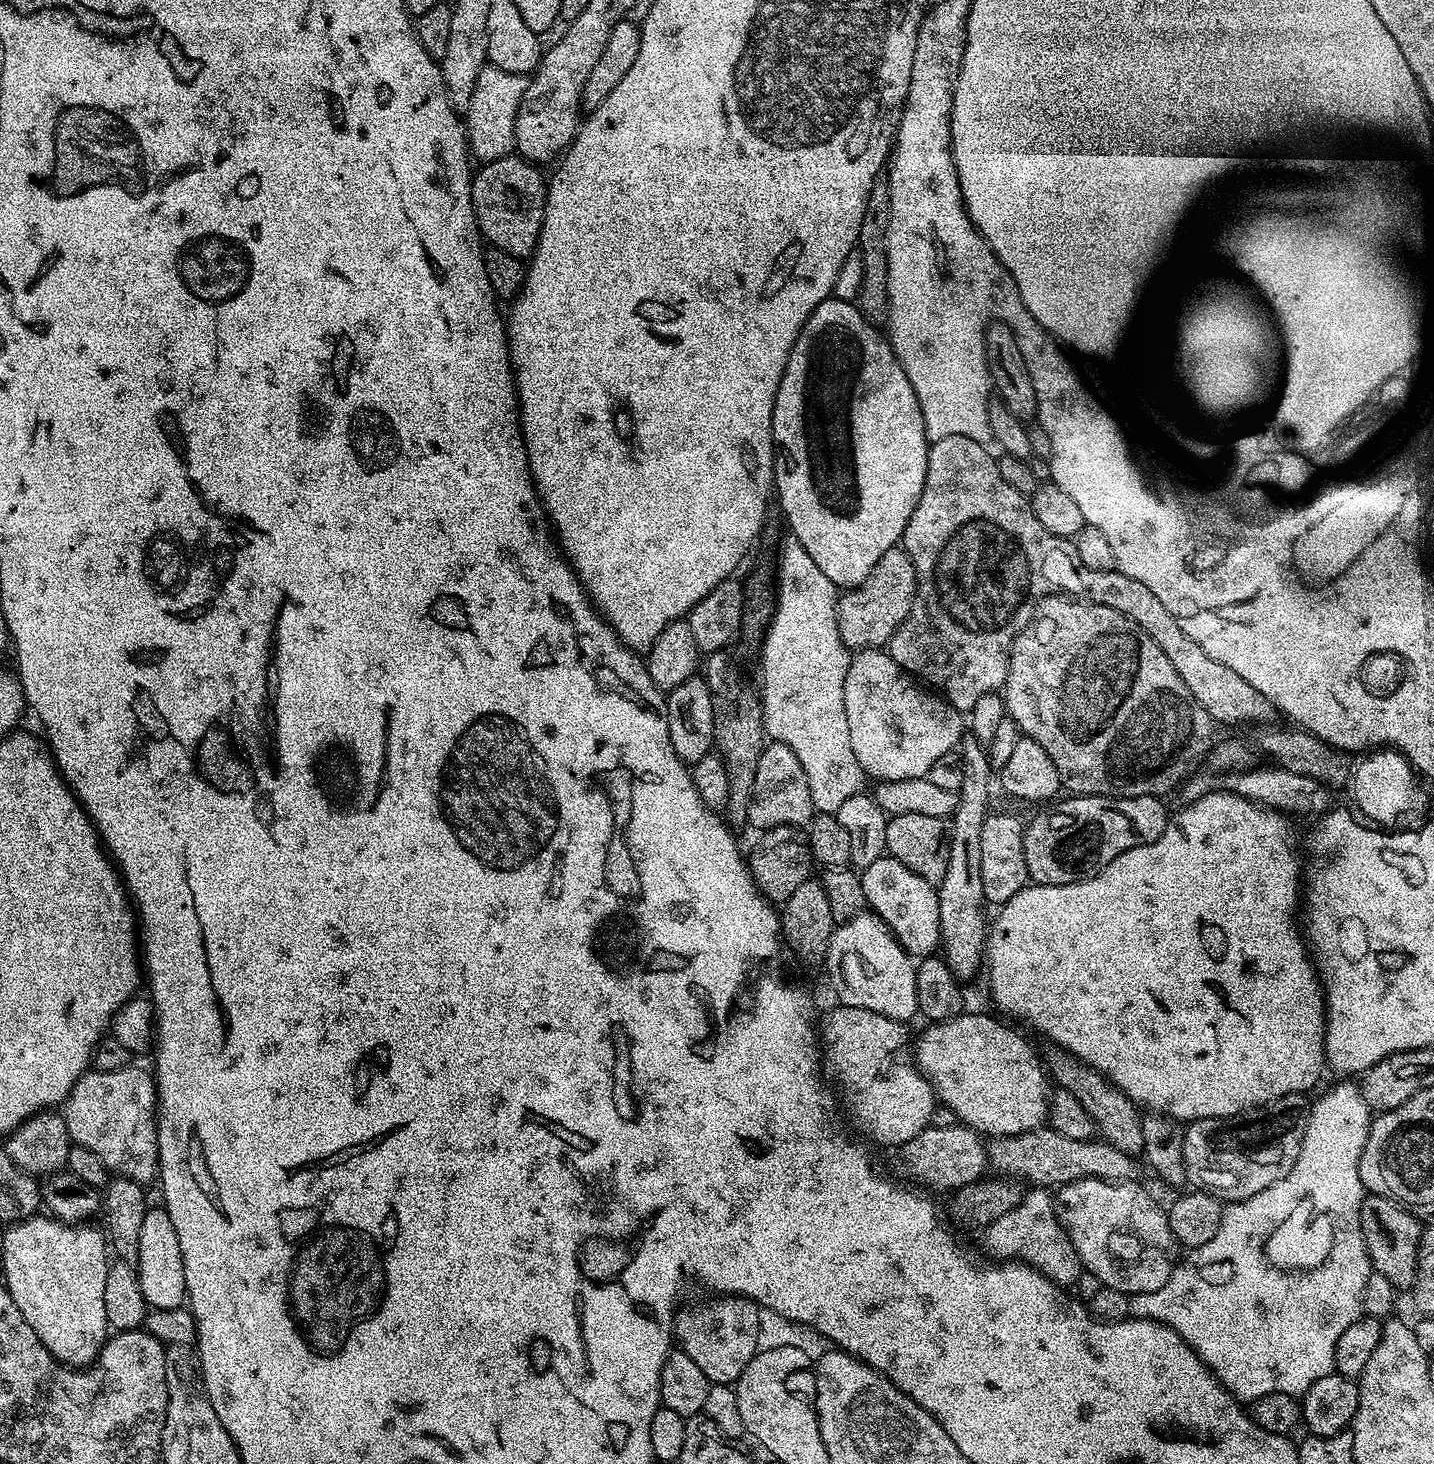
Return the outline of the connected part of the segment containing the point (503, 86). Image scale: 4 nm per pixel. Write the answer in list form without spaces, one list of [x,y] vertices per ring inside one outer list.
[[[491,66],[484,67],[478,74],[474,94],[470,94],[466,109],[468,146],[475,159],[477,156],[480,162],[489,164],[498,158],[513,155],[516,146],[514,122],[518,118],[518,106],[528,89],[528,81],[529,77],[525,74],[514,74]]]

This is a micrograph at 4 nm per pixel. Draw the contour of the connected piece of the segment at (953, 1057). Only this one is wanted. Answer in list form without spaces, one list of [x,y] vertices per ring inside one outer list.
[[[972,1012],[967,1014],[961,1014],[950,1018],[949,1020],[942,1020],[939,1022],[932,1022],[927,1025],[928,1029],[921,1034],[920,1037],[915,1037],[914,1040],[914,1063],[924,1077],[926,1077],[932,1084],[932,1090],[936,1093],[937,1101],[943,1107],[954,1110],[957,1121],[966,1125],[968,1128],[974,1129],[985,1138],[995,1138],[997,1136],[1013,1136],[1014,1134],[1022,1134],[1023,1132],[1029,1132],[1035,1128],[1041,1127],[1045,1123],[1046,1117],[1050,1112],[1050,1076],[1046,1071],[1045,1065],[1042,1063],[1041,1057],[1038,1052],[1028,1045],[1028,1040],[1024,1036],[1019,1036],[1012,1028],[1007,1028],[1003,1024],[1003,1019],[995,1020],[992,1016],[987,1016],[984,1012]]]

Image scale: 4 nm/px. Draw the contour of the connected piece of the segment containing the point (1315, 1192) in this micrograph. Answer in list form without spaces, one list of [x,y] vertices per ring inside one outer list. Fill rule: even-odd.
[[[1340,1083],[1344,1084],[1334,1085],[1329,1092],[1324,1092],[1317,1100],[1313,1099],[1311,1101],[1308,1110],[1308,1121],[1306,1122],[1306,1134],[1302,1138],[1302,1150],[1298,1150],[1298,1162],[1294,1162],[1290,1174],[1286,1174],[1286,1178],[1274,1182],[1274,1186],[1266,1186],[1266,1190],[1262,1190],[1262,1194],[1254,1194],[1254,1198],[1246,1198],[1245,1200],[1237,1200],[1229,1203],[1222,1214],[1222,1222],[1218,1226],[1218,1231],[1215,1232],[1214,1238],[1210,1238],[1210,1242],[1206,1242],[1203,1246],[1198,1246],[1195,1250],[1189,1251],[1187,1255],[1185,1255],[1188,1257],[1186,1257],[1185,1260],[1183,1257],[1183,1259],[1177,1263],[1170,1274],[1170,1278],[1166,1278],[1166,1282],[1162,1282],[1162,1286],[1158,1290],[1154,1290],[1153,1292],[1137,1292],[1130,1300],[1130,1312],[1135,1319],[1153,1320],[1159,1324],[1170,1326],[1170,1330],[1174,1330],[1178,1333],[1179,1336],[1196,1351],[1198,1358],[1220,1379],[1226,1391],[1241,1402],[1253,1402],[1256,1399],[1262,1398],[1263,1395],[1274,1394],[1275,1392],[1281,1392],[1282,1394],[1292,1395],[1297,1398],[1303,1397],[1304,1392],[1310,1390],[1310,1386],[1314,1386],[1314,1382],[1318,1382],[1318,1378],[1326,1378],[1327,1376],[1333,1375],[1336,1366],[1334,1362],[1334,1346],[1338,1346],[1338,1338],[1342,1338],[1342,1333],[1345,1332],[1346,1326],[1350,1326],[1350,1322],[1354,1322],[1362,1315],[1362,1272],[1360,1276],[1360,1264],[1362,1264],[1362,1266],[1368,1264],[1368,1251],[1366,1250],[1366,1242],[1362,1238],[1362,1226],[1360,1225],[1360,1204],[1364,1201],[1366,1195],[1364,1183],[1360,1180],[1360,1155],[1366,1146],[1366,1138],[1368,1137],[1368,1131],[1374,1119],[1374,1113],[1371,1108],[1366,1106],[1366,1102],[1360,1093],[1359,1083]]]

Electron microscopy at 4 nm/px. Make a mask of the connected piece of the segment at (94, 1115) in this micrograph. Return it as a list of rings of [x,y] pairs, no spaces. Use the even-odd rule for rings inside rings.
[[[129,1066],[113,1072],[89,1070],[78,1078],[70,1090],[68,1099],[62,1105],[62,1115],[66,1122],[68,1139],[78,1146],[86,1146],[90,1154],[102,1158],[109,1173],[117,1177],[133,1180],[141,1186],[157,1179],[160,1171],[158,1158],[158,1134],[156,1133],[156,1082],[151,1071]]]

